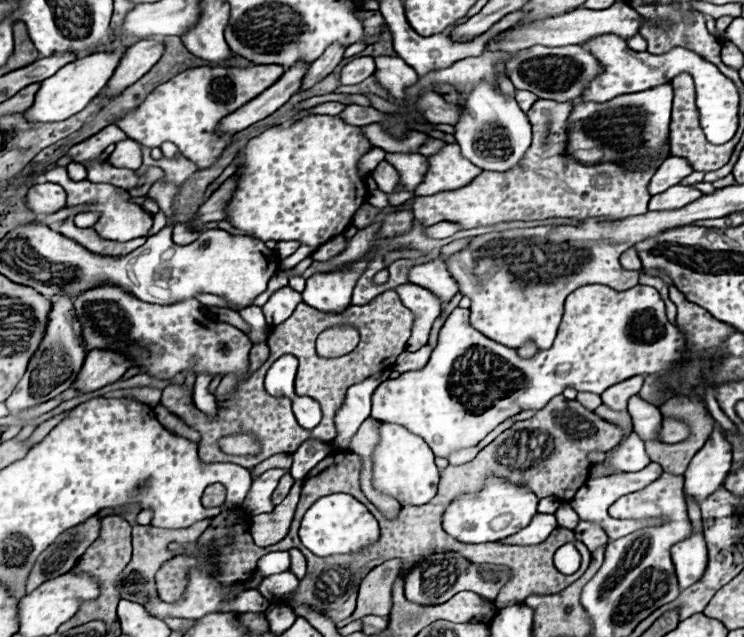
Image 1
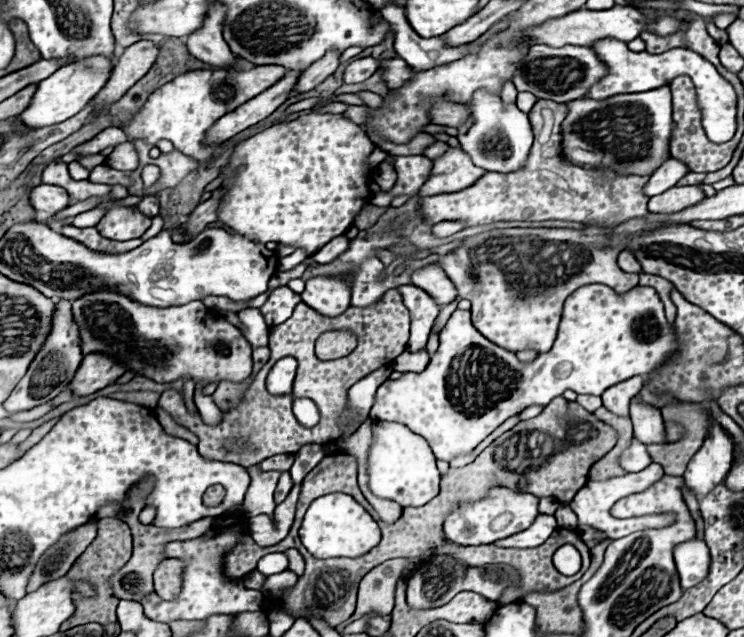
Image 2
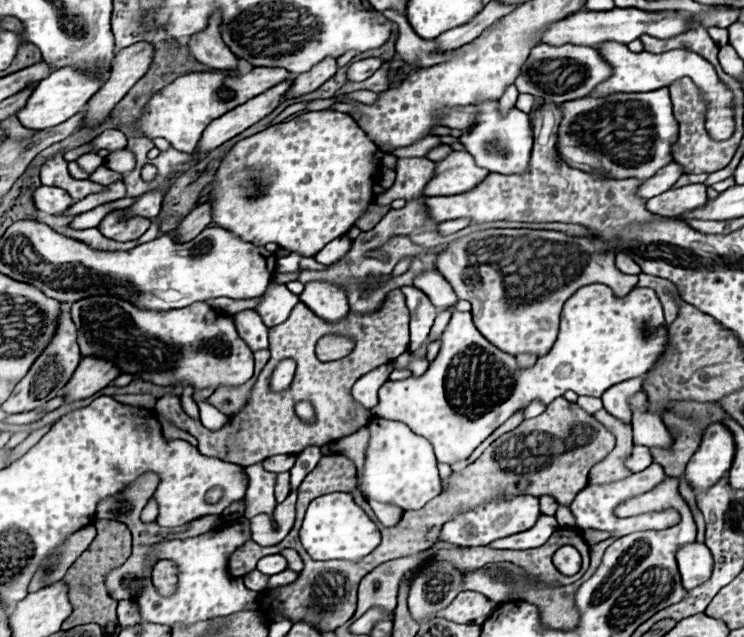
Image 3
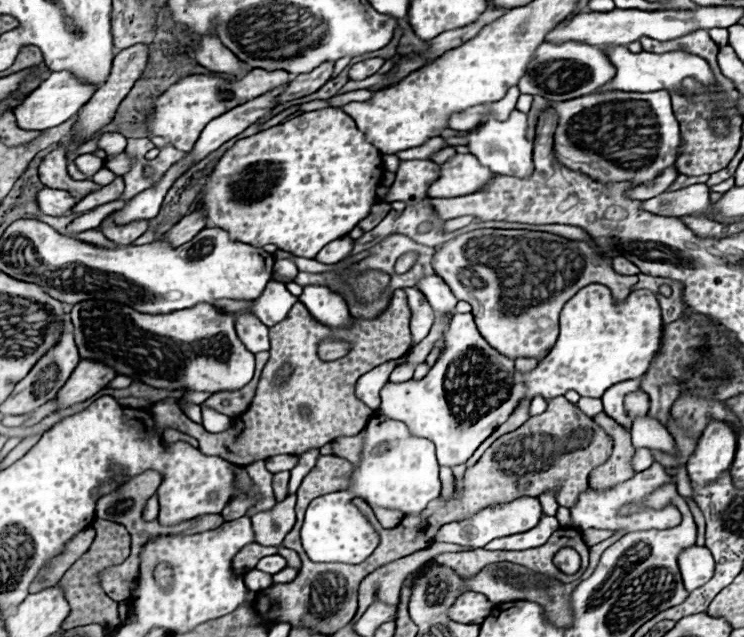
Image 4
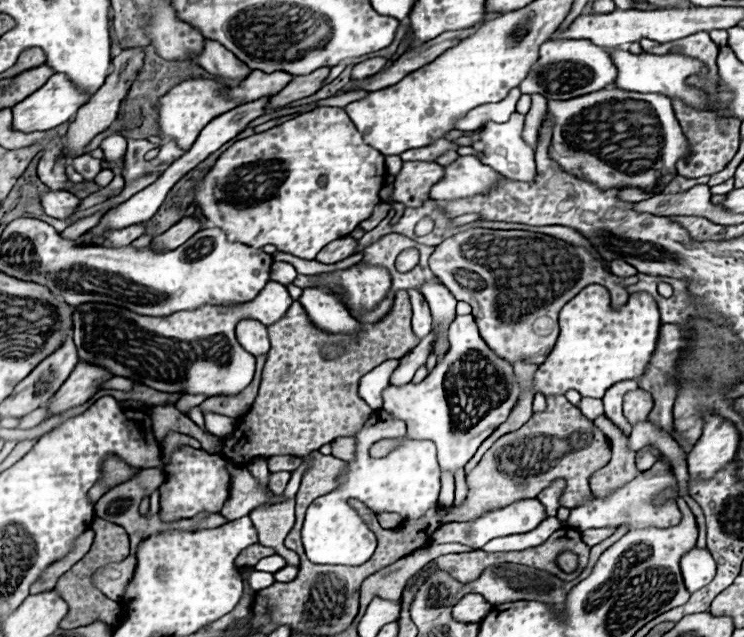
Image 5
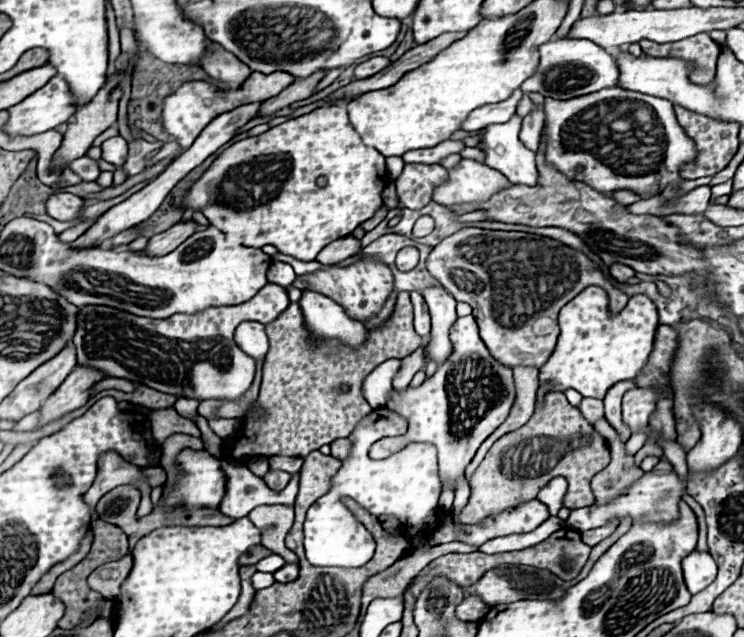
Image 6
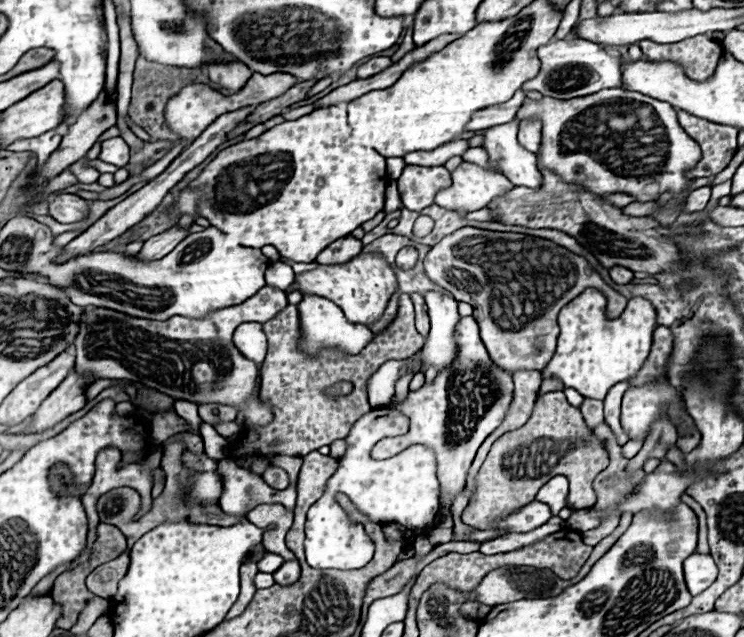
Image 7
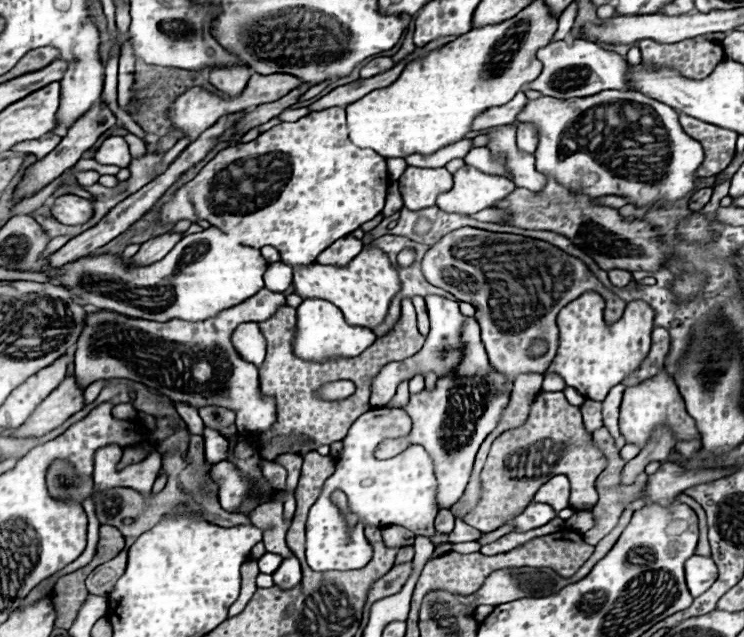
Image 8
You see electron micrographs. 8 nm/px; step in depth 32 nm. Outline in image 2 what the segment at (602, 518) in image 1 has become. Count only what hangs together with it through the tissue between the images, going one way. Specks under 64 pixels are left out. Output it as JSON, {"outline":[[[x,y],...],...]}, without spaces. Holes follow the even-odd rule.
{"outline":[[[650,464],[648,468],[640,470],[640,472],[630,472],[630,474],[624,474],[624,476],[616,476],[616,478],[608,478],[608,480],[588,480],[584,488],[578,490],[578,494],[574,496],[574,500],[570,502],[570,508],[576,512],[578,516],[578,522],[580,524],[588,524],[588,526],[594,526],[602,532],[606,532],[606,536],[610,540],[618,540],[622,536],[628,536],[632,532],[638,532],[638,530],[646,530],[646,528],[664,528],[668,524],[674,522],[674,516],[670,514],[662,514],[662,516],[642,516],[642,518],[628,518],[628,520],[618,520],[618,518],[612,518],[610,516],[610,508],[624,496],[630,496],[630,494],[636,494],[636,492],[642,492],[646,490],[648,486],[652,486],[656,480],[660,480],[664,476],[664,470],[660,464]]]}

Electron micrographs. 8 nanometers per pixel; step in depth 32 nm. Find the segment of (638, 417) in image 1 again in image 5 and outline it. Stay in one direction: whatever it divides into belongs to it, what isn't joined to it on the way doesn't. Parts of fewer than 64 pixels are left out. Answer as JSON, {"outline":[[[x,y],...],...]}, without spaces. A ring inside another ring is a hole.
{"outline":[[[644,420],[642,424],[640,422],[634,424],[632,434],[630,434],[630,448],[636,452],[636,450],[646,448],[646,446],[658,448],[664,456],[668,456],[672,460],[674,474],[676,474],[676,480],[680,484],[680,496],[686,496],[688,494],[688,480],[690,480],[690,476],[688,476],[688,470],[686,470],[684,452],[676,444],[676,440],[672,436],[668,436],[666,430],[658,428],[654,422]]]}

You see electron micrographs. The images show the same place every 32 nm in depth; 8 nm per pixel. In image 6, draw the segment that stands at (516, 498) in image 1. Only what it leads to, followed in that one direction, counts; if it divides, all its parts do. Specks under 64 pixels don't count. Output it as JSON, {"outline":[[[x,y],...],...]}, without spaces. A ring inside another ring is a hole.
{"outline":[[[530,500],[530,502],[522,502],[514,508],[508,508],[504,512],[498,512],[494,516],[484,518],[478,524],[448,524],[448,526],[440,526],[436,532],[432,532],[432,536],[428,538],[428,542],[434,544],[446,544],[446,542],[464,542],[464,544],[472,544],[472,546],[482,546],[484,542],[498,538],[498,536],[508,536],[508,534],[522,534],[522,532],[530,532],[534,528],[538,528],[544,520],[548,520],[548,508],[538,502],[538,500]]]}

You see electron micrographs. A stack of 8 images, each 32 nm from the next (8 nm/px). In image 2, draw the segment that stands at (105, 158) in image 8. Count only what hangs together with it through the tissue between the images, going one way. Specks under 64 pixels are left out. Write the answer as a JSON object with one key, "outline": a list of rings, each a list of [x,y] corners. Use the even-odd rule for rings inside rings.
{"outline":[[[110,126],[110,128],[102,130],[100,134],[96,134],[92,140],[76,146],[74,152],[78,154],[78,158],[84,158],[84,156],[100,154],[104,148],[108,148],[108,146],[118,146],[118,144],[122,144],[122,142],[126,142],[126,140],[128,140],[128,138],[126,138],[126,134],[124,134],[120,128]]]}

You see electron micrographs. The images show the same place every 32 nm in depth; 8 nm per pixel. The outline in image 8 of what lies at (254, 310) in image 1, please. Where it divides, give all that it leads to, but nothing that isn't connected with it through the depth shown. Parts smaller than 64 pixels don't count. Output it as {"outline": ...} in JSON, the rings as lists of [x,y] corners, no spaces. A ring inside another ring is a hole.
{"outline":[[[244,322],[232,332],[232,344],[240,356],[256,366],[264,362],[266,356],[266,338],[260,332],[258,322]]]}

